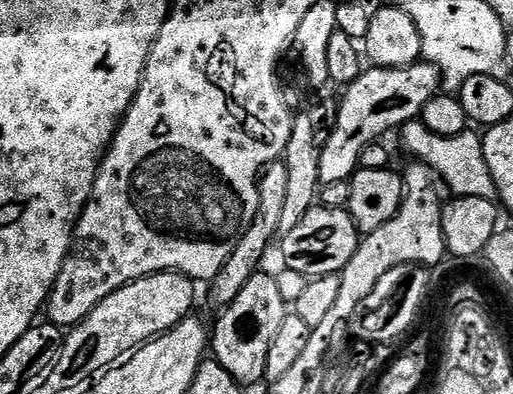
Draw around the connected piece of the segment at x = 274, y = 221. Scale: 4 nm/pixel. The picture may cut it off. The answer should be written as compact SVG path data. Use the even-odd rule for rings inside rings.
M278 161L265 166L257 184L259 185L259 209L255 213L255 221L247 229L247 233L243 233L239 245L235 245L235 253L227 257L223 269L219 269L219 273L211 280L213 303L217 309L233 303L235 297L239 297L239 289L243 289L243 285L247 285L247 281L251 281L251 277L262 270L261 262L265 259L265 250L272 245L273 239L275 243L279 236L279 221L287 198L287 165L285 162Z

